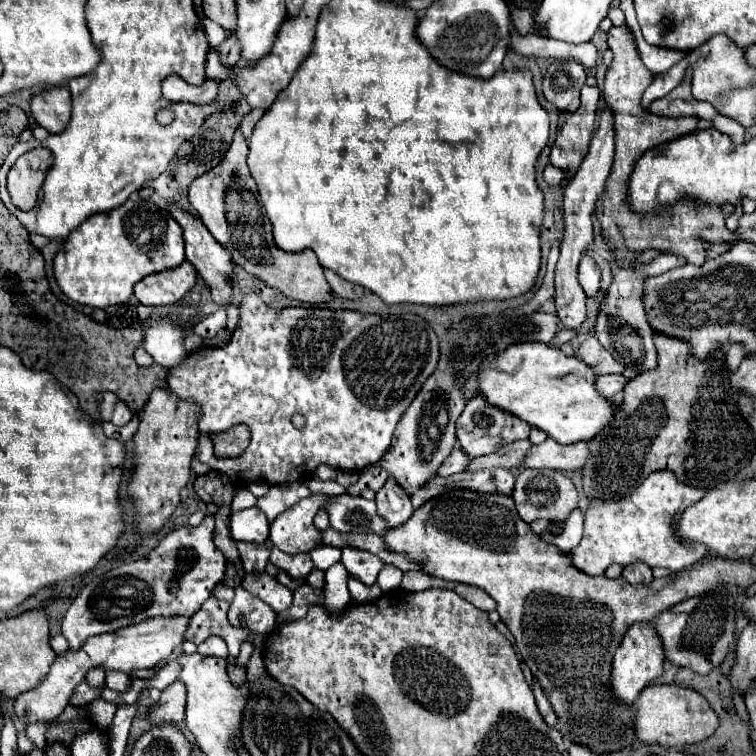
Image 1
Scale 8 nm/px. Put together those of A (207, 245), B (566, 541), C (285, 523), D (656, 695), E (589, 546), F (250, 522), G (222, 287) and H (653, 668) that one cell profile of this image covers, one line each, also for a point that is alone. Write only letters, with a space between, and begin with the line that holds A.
A G
B
C
D
E
F
H

